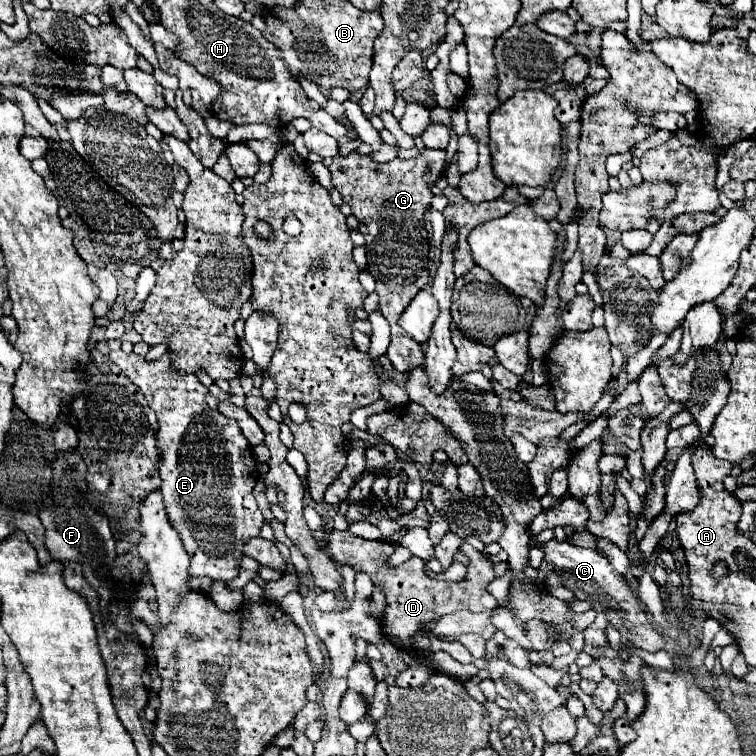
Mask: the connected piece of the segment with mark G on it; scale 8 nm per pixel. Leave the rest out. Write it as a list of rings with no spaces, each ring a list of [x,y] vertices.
[[[423,148],[421,154],[411,160],[395,158],[387,164],[379,164],[371,156],[357,152],[347,156],[337,154],[323,160],[331,172],[333,186],[351,206],[353,216],[359,220],[359,230],[365,236],[367,268],[377,282],[379,310],[391,326],[391,346],[387,350],[387,358],[399,372],[409,372],[411,368],[425,362],[421,346],[411,340],[403,328],[399,328],[399,316],[405,312],[407,304],[417,296],[417,292],[425,290],[429,284],[431,248],[425,228],[425,214],[435,196],[431,186],[439,178],[439,174],[431,170],[445,170],[445,162],[447,150],[441,148]]]

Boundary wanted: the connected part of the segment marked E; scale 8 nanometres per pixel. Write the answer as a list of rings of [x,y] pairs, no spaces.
[[[123,350],[111,352],[109,358],[123,370],[123,374],[139,386],[151,410],[157,414],[159,432],[157,432],[157,448],[159,448],[159,472],[161,472],[161,494],[165,500],[165,510],[179,532],[185,550],[191,556],[189,574],[191,576],[207,576],[213,582],[229,582],[237,578],[241,560],[243,560],[243,544],[253,536],[259,536],[263,526],[263,516],[253,498],[253,486],[259,480],[257,462],[251,454],[251,446],[241,434],[235,420],[225,418],[221,412],[215,412],[207,406],[205,396],[209,390],[199,382],[195,374],[181,374],[171,366],[171,354],[165,352],[159,360],[145,360],[139,354],[125,354]]]

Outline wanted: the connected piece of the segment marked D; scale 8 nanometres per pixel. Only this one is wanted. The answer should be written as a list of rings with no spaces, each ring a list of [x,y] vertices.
[[[331,530],[329,532],[329,544],[327,544],[331,556],[339,564],[351,564],[355,570],[367,572],[375,584],[379,584],[387,596],[387,612],[383,620],[383,632],[394,645],[411,648],[411,636],[421,632],[425,634],[425,628],[429,622],[437,620],[439,616],[445,616],[455,610],[471,610],[471,612],[483,612],[493,610],[499,606],[499,602],[487,592],[489,582],[493,582],[495,570],[491,560],[487,560],[479,550],[475,550],[471,544],[463,544],[461,552],[467,556],[467,576],[459,582],[451,580],[435,580],[429,578],[423,570],[423,560],[411,558],[405,564],[397,568],[389,568],[388,559],[394,553],[394,545],[386,541],[363,540],[359,536],[353,536],[349,530]]]

